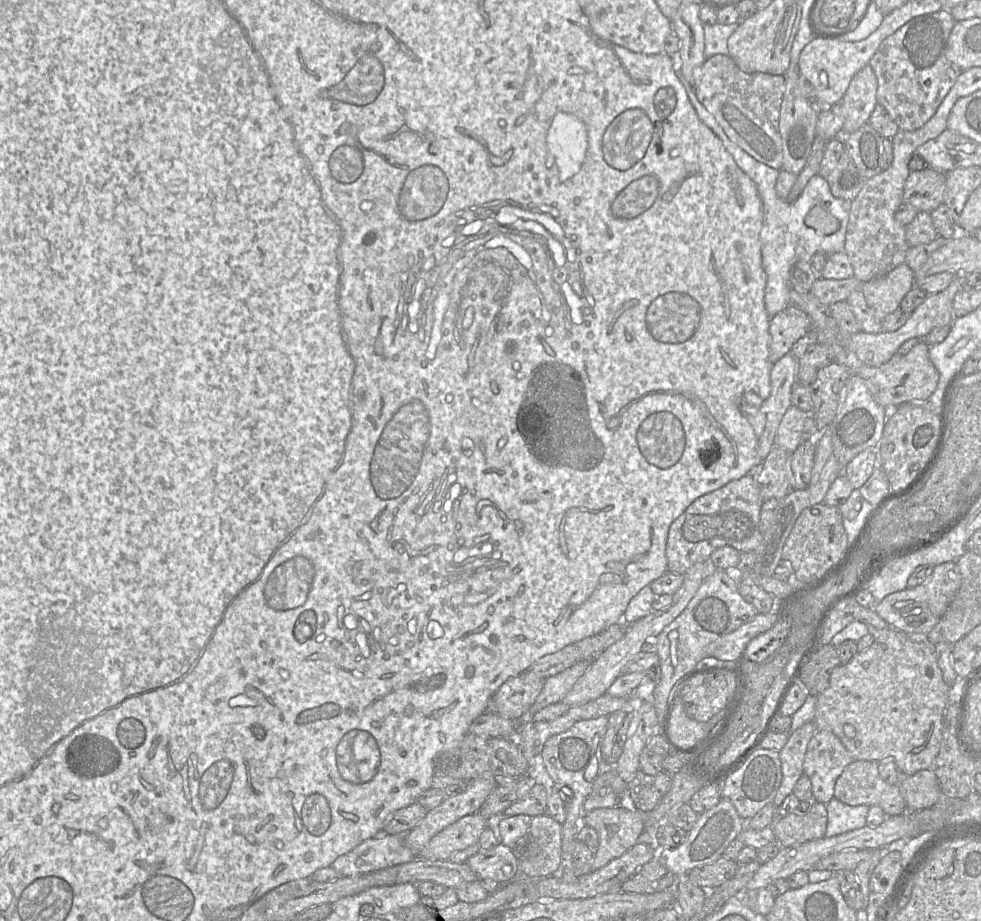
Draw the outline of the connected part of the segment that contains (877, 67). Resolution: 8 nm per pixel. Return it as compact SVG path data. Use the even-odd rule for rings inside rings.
M951 11L913 18L887 37L871 58L869 64L878 82L877 103L888 111L899 130L914 131L925 125L962 73L946 57L948 38L955 24Z

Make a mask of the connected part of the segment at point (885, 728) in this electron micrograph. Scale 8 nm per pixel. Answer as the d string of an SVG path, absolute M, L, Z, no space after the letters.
M891 627L878 631L872 645L864 651L857 652L847 664L840 664L830 674L829 686L817 696L814 715L814 724L817 730L829 730L839 738L854 760L881 761L885 758L893 758L902 776L912 776L920 770L933 770L933 765L939 754L944 733L944 711L952 701L953 689L948 686L940 670L934 646L926 642L925 637L909 637Z

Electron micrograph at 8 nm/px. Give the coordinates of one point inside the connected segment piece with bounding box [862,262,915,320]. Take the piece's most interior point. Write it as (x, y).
(883, 295)

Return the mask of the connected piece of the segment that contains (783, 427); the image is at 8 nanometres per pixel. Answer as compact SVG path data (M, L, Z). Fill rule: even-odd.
M791 405L779 424L775 436L775 445L793 454L803 442L802 431L807 416L807 413Z

